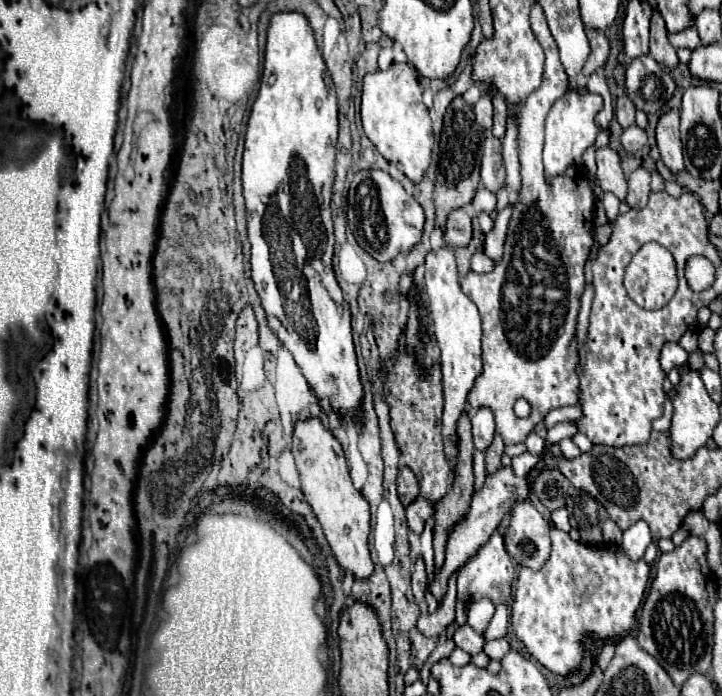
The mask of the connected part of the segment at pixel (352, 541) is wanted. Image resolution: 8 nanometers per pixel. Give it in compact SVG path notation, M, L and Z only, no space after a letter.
M318 418L296 422L292 436L292 454L300 474L300 488L316 518L320 520L326 540L338 560L338 564L358 580L366 580L374 572L374 564L368 550L370 534L370 510L368 502L352 486L344 452L338 440L322 426Z

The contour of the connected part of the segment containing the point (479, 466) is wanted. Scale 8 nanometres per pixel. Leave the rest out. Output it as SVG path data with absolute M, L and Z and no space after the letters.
M480 450L474 452L474 476L476 476L474 488L480 490L482 484L484 484L484 476L486 476L486 472L484 472L484 452L480 452Z

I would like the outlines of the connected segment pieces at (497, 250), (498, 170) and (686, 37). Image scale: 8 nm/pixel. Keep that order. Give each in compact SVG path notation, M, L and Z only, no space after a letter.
M512 206L498 212L498 216L494 220L494 230L490 230L486 234L484 254L488 254L494 262L498 262L502 258L502 254L504 254L504 240L506 240L506 228L508 228L510 214L512 214Z
M494 134L486 136L484 142L484 156L482 156L482 186L498 192L498 188L504 184L504 164L502 164L502 140Z
M686 30L686 34L670 34L668 36L674 48L688 48L688 50L696 50L698 46L702 46L698 32L696 30Z

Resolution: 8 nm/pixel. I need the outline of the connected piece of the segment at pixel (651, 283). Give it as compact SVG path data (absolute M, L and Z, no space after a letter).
M648 242L638 250L638 254L632 258L632 262L626 268L624 286L628 290L628 296L644 310L658 310L664 308L670 298L676 294L678 288L678 276L676 276L676 260L664 246L656 242Z

